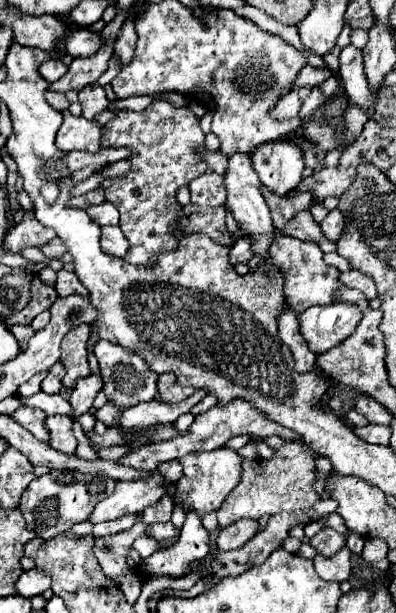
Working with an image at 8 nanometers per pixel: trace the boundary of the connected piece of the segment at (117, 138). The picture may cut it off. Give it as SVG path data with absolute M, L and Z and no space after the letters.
M155 100L141 112L121 110L105 126L105 146L137 148L137 156L129 158L131 172L101 184L105 188L105 200L113 202L121 214L119 226L131 244L125 254L129 264L153 264L161 252L177 248L179 240L169 234L169 226L177 220L177 208L181 208L175 192L205 174L207 164L195 154L195 146L203 142L205 134L199 126L199 116L189 106L175 108L165 100Z

